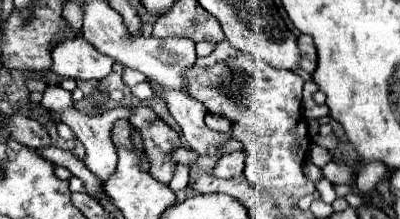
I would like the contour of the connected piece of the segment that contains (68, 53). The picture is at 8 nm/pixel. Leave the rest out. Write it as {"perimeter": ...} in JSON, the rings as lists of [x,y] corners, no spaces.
{"perimeter":[[[68,39],[54,47],[52,51],[52,71],[62,79],[94,79],[102,81],[110,75],[114,61],[102,53],[98,53],[86,39]]]}

